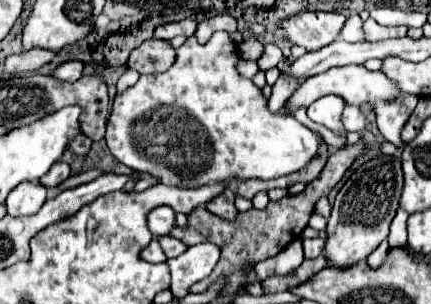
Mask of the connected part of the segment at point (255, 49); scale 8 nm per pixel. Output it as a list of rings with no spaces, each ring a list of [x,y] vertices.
[[[250,38],[238,46],[238,54],[244,60],[258,60],[262,56],[262,50],[264,50],[264,46],[256,38]]]

